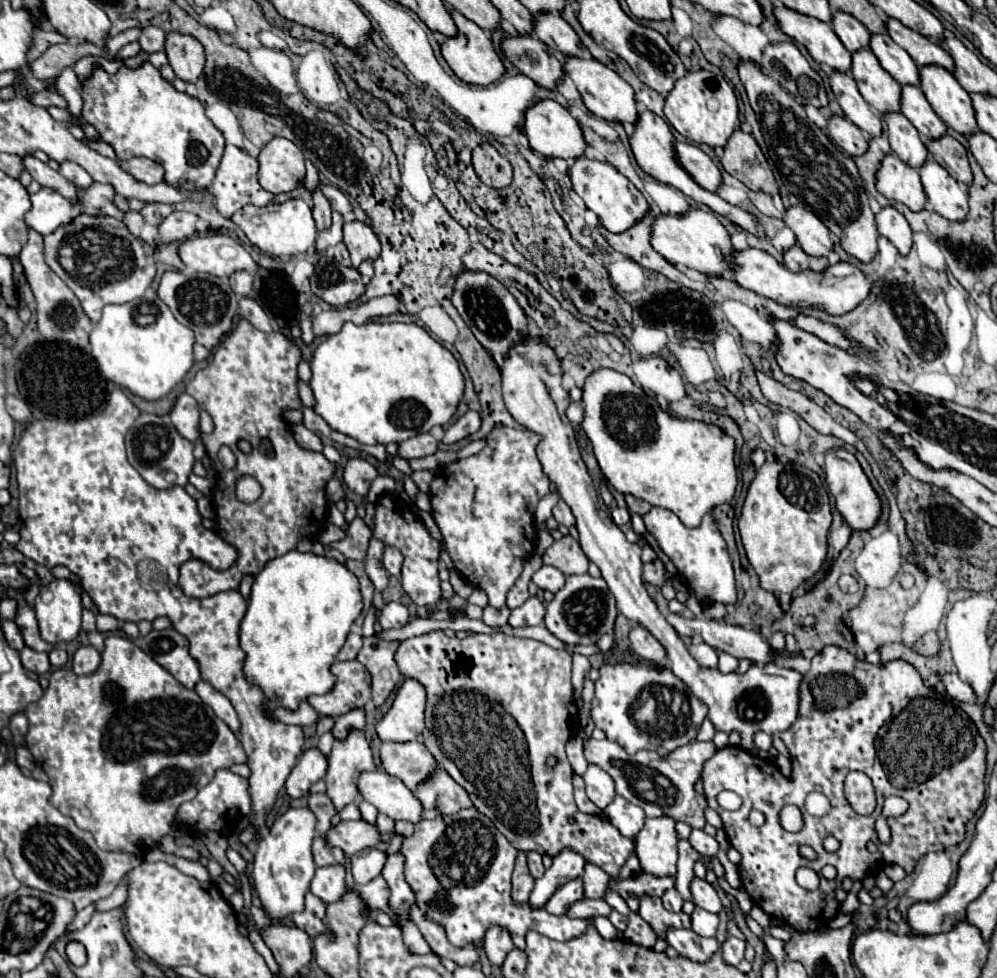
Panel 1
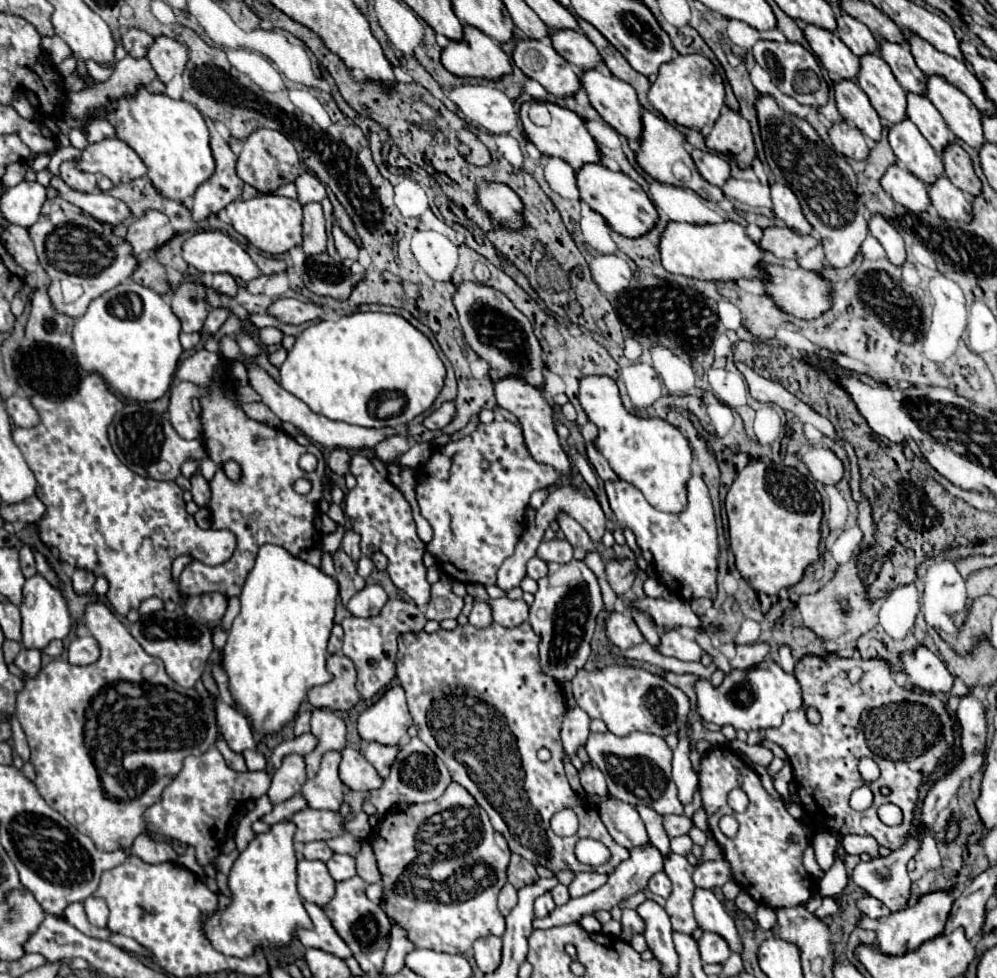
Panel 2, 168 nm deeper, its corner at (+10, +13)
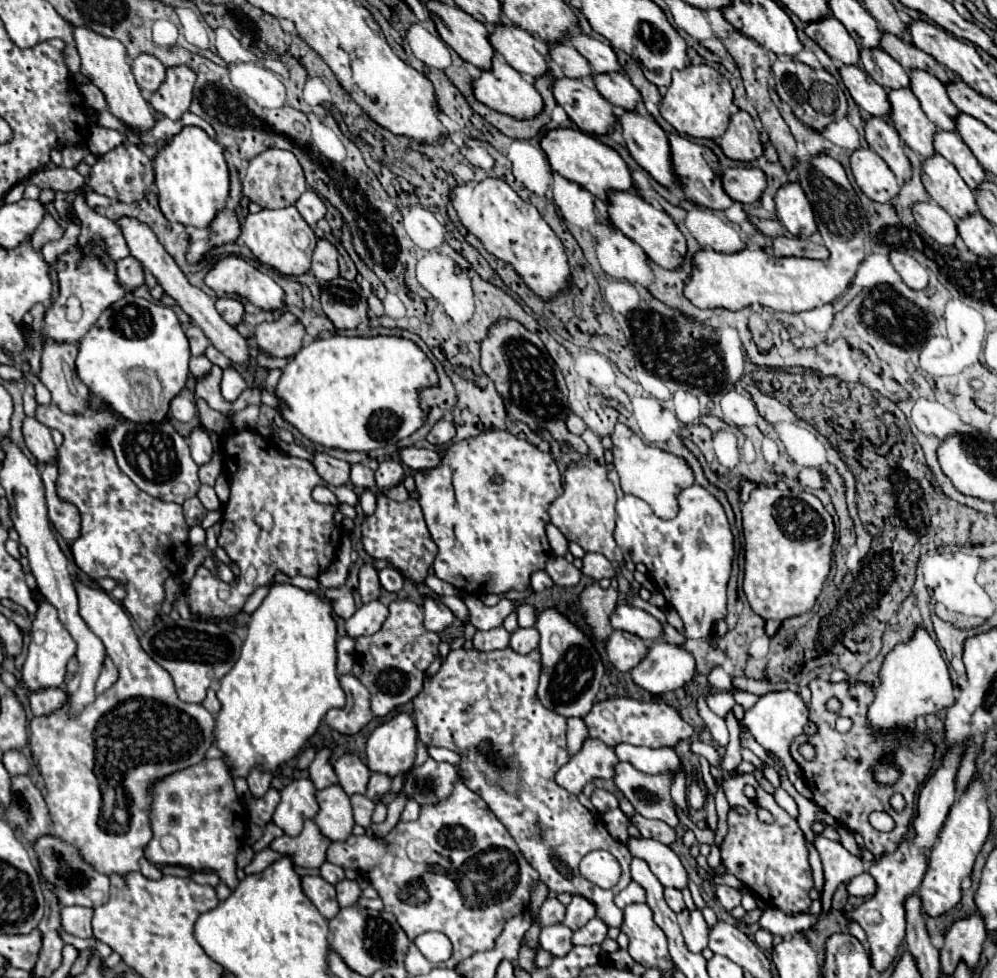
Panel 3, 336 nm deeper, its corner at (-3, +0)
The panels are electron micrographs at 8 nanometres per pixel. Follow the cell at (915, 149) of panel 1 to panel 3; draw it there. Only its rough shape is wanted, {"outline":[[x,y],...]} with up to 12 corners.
{"outline":[[940,154],[924,160],[930,198],[954,220],[978,212],[974,192]]}

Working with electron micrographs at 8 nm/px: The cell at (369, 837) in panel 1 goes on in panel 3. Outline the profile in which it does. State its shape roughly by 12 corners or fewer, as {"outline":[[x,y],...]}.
{"outline":[[312,820],[298,836],[280,836],[270,848],[296,866],[320,868],[330,840]]}

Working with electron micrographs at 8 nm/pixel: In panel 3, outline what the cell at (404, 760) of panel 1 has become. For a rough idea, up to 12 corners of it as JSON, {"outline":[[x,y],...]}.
{"outline":[[372,774],[368,780],[366,796],[380,802],[390,790],[386,774]]}

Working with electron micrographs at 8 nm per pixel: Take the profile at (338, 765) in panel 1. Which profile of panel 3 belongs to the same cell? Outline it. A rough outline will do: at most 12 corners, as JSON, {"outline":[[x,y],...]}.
{"outline":[[338,786],[316,792],[316,826],[332,842],[354,828],[352,804]]}

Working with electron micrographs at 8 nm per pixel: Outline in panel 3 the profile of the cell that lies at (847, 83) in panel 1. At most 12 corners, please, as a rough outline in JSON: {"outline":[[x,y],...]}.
{"outline":[[866,122],[866,142],[898,182],[912,178],[910,160],[894,126]]}

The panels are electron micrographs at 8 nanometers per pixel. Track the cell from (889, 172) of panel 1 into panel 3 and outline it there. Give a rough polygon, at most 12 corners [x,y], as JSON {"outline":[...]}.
{"outline":[[936,202],[912,206],[916,224],[938,244],[952,246],[956,222]]}

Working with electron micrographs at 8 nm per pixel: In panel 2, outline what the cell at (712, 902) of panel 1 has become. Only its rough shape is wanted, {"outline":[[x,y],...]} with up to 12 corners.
{"outline":[[695,889],[693,909],[703,931],[741,951],[735,923],[711,889]]}

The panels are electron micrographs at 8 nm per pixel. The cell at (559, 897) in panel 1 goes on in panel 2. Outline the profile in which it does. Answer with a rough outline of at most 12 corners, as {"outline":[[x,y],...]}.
{"outline":[[549,891],[537,897],[535,917],[545,917],[553,909]]}

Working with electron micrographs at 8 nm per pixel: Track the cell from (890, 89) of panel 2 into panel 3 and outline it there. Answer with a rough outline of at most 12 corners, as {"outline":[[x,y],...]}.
{"outline":[[910,88],[890,90],[892,124],[922,158],[936,126]]}

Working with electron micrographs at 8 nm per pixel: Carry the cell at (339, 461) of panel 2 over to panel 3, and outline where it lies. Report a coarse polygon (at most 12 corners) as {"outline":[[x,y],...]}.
{"outline":[[316,452],[312,466],[332,486],[350,482],[350,464]]}

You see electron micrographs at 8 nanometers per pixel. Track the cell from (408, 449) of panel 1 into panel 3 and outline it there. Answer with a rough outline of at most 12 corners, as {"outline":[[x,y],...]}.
{"outline":[[384,460],[374,472],[376,486],[390,490],[402,482],[402,466]]}

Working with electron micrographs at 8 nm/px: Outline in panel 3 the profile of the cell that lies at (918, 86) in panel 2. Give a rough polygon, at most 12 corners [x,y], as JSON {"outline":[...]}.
{"outline":[[912,70],[910,88],[940,130],[956,132],[960,110],[946,86],[924,70]]}

